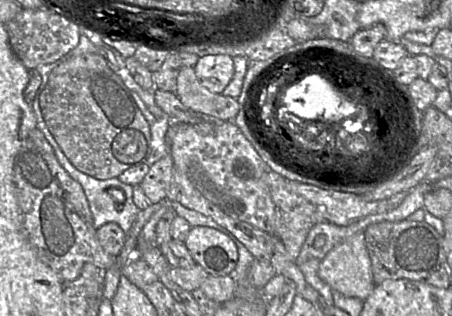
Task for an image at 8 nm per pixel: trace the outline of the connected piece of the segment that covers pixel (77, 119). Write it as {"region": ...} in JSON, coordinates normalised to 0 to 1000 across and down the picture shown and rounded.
{"region":[[[184,168],[159,180],[108,237],[84,307],[86,339],[106,415],[177,544],[217,570],[259,563],[283,532],[321,516],[332,481],[332,392],[310,351],[292,288],[219,171]]]}

